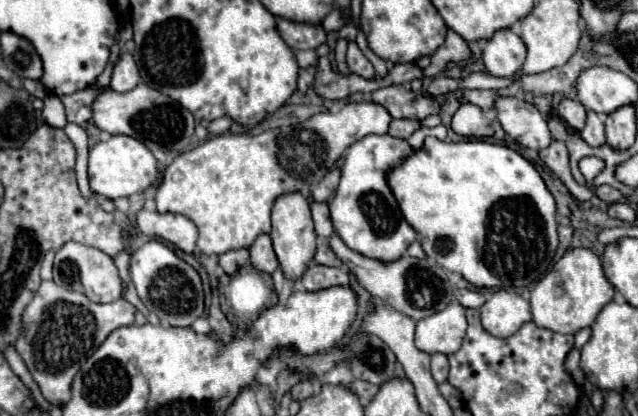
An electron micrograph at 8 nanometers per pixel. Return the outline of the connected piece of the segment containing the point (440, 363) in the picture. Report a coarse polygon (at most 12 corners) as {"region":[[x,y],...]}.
{"region":[[432,354],[432,376],[448,380],[448,356]]}

